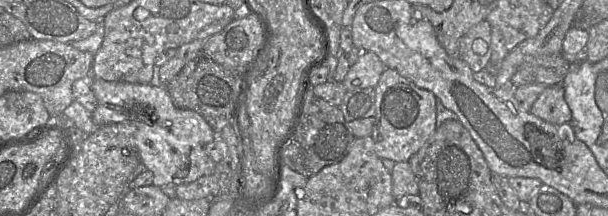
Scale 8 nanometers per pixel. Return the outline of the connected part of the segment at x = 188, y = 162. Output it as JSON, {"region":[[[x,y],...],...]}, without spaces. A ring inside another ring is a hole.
{"region":[[[94,78],[91,89],[97,100],[97,106],[92,111],[92,119],[96,126],[118,122],[134,122],[136,126],[135,145],[141,162],[154,175],[152,185],[162,187],[175,184],[177,186],[214,173],[216,163],[207,155],[205,147],[216,138],[216,132],[199,113],[190,109],[177,108],[165,87],[152,86],[150,83],[105,81]]]}

